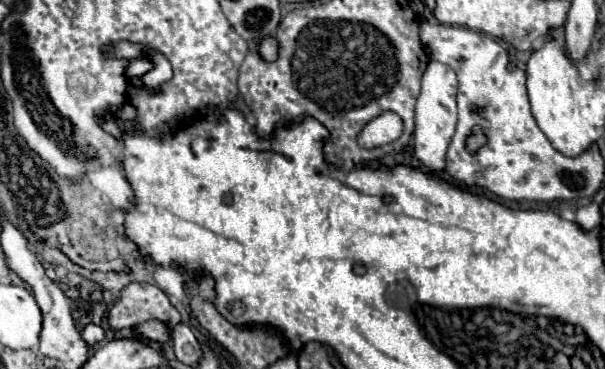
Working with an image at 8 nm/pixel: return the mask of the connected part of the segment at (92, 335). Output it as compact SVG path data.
M88 323L82 329L82 337L84 337L84 341L88 345L96 345L96 343L100 343L104 339L104 329L100 325L96 325L96 323Z

